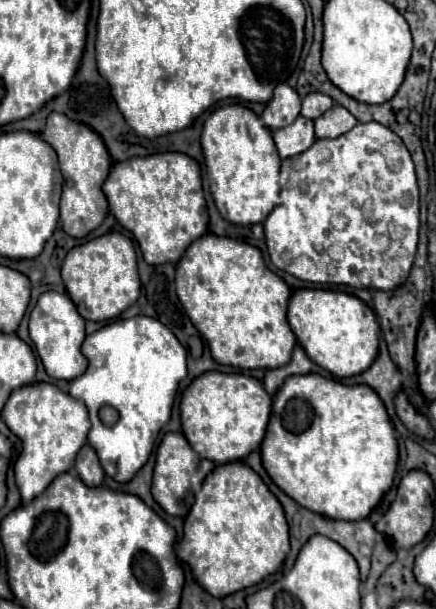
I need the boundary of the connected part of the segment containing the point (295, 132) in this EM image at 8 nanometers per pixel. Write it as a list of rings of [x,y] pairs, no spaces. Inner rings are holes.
[[[299,115],[291,125],[273,131],[273,139],[275,139],[275,145],[277,145],[281,159],[299,155],[315,143],[313,121]]]

